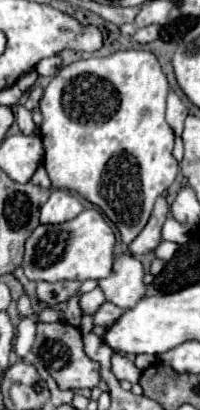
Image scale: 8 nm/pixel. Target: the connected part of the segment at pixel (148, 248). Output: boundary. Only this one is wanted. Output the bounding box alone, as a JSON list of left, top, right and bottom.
[130,197,168,255]

